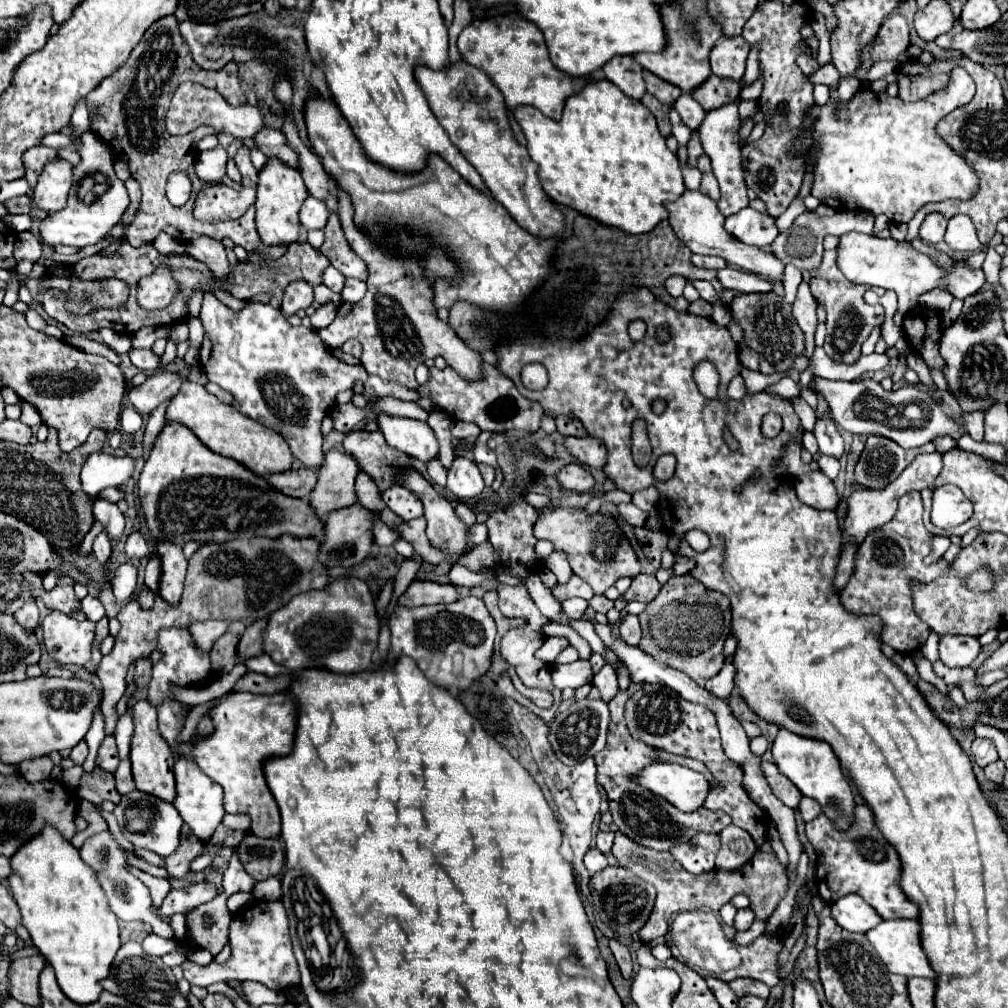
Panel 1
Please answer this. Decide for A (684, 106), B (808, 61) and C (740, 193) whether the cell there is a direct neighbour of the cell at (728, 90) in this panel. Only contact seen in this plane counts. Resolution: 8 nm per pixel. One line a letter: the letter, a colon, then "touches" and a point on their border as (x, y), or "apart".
A: touches (698, 102)
B: apart
C: touches (722, 105)

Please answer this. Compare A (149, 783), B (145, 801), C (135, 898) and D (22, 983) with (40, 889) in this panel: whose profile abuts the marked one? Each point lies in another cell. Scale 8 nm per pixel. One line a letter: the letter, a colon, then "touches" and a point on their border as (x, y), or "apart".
A: apart
B: apart
C: touches (100, 884)
D: touches (44, 957)

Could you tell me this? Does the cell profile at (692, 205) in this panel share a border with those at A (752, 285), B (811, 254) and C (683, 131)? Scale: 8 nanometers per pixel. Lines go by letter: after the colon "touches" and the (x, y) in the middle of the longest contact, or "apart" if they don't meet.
A: touches (759, 275)
B: touches (779, 259)
C: apart

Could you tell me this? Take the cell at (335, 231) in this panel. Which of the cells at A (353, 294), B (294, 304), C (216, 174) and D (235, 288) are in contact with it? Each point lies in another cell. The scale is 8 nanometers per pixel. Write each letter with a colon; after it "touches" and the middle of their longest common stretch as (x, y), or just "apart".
A: touches (356, 278)
B: apart
C: apart
D: touches (325, 256)

